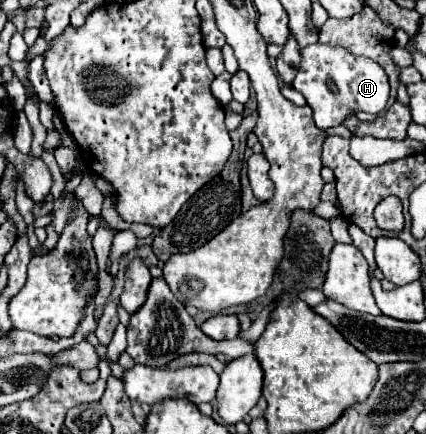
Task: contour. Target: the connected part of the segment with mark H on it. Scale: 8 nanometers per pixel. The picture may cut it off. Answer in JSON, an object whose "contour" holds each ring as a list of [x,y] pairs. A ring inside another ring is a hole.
{"contour":[[[320,42],[302,48],[300,56],[302,60],[298,66],[298,74],[292,80],[292,88],[306,98],[308,106],[314,112],[314,122],[318,128],[328,130],[332,126],[340,126],[348,116],[356,116],[361,111],[378,114],[380,110],[384,110],[390,86],[386,72],[374,60],[366,56],[354,56],[342,46],[330,46]],[[328,76],[332,76],[332,80],[336,82],[337,92],[330,92],[330,88],[326,86]]]}

